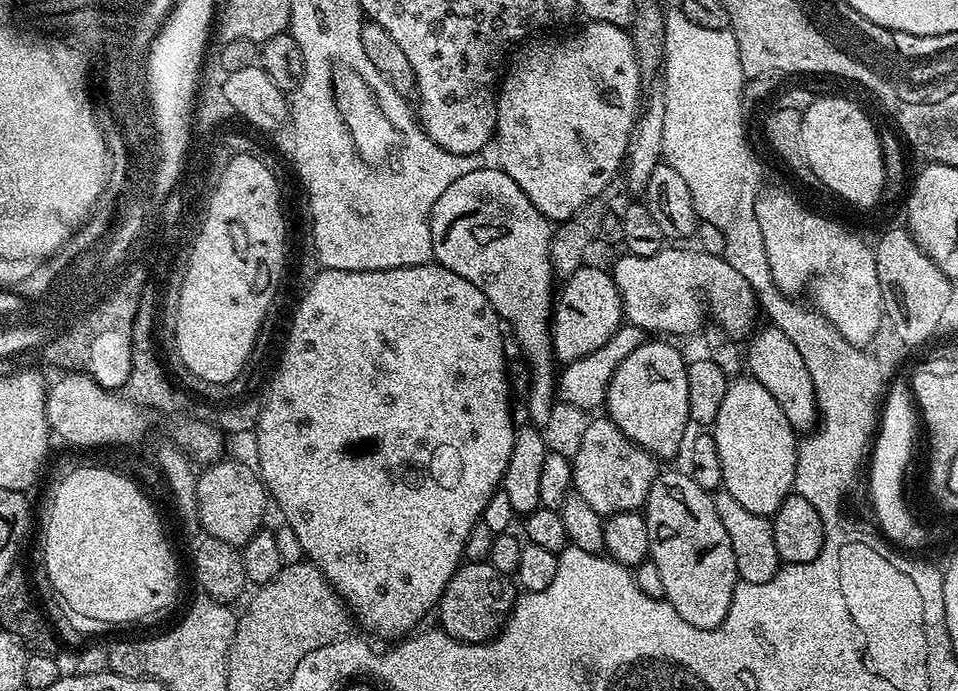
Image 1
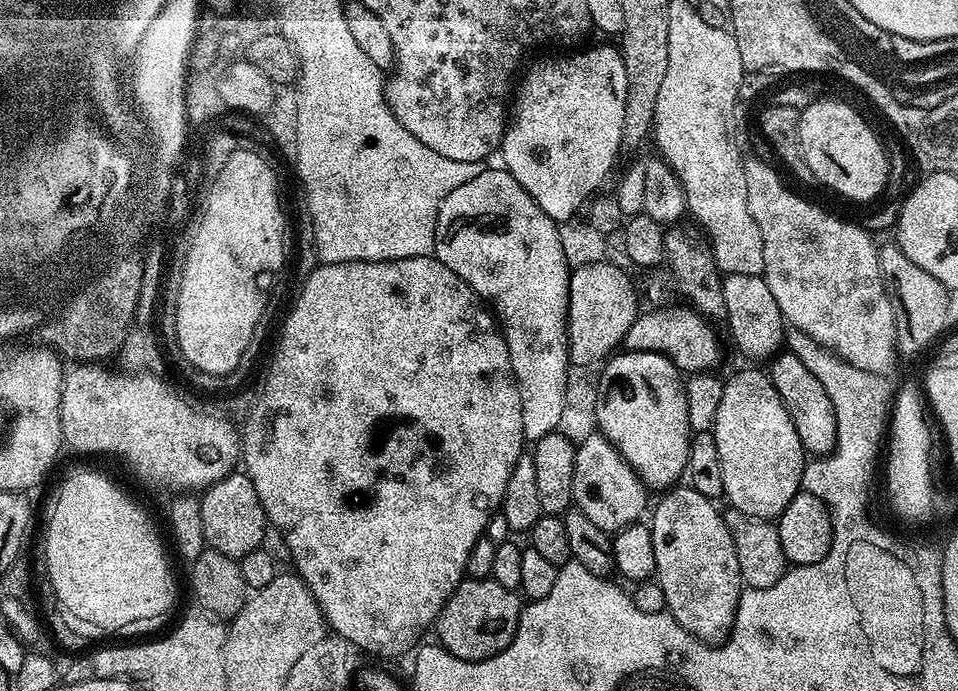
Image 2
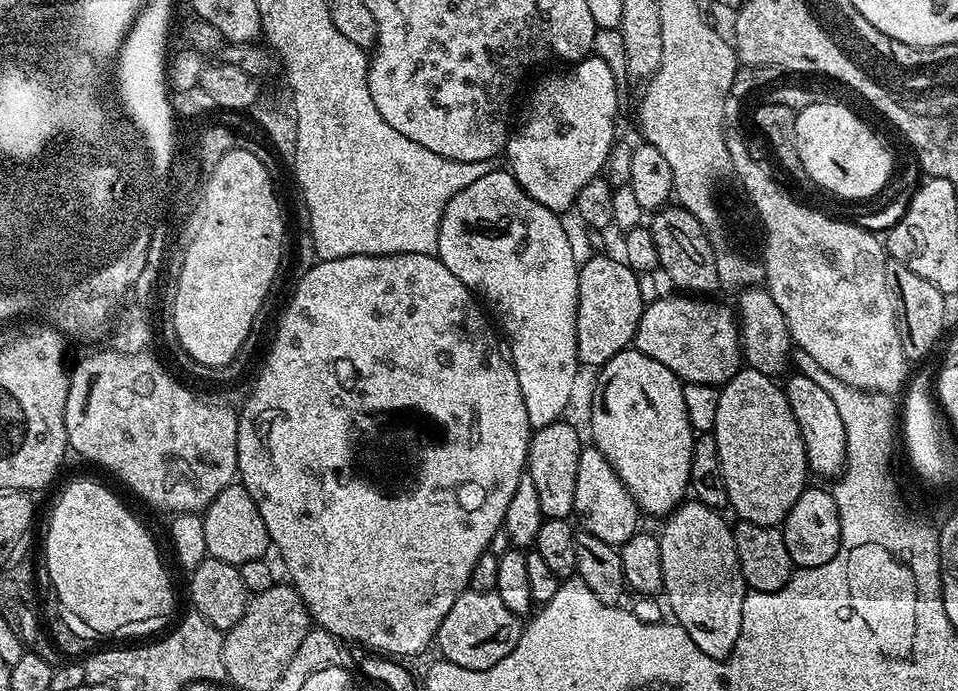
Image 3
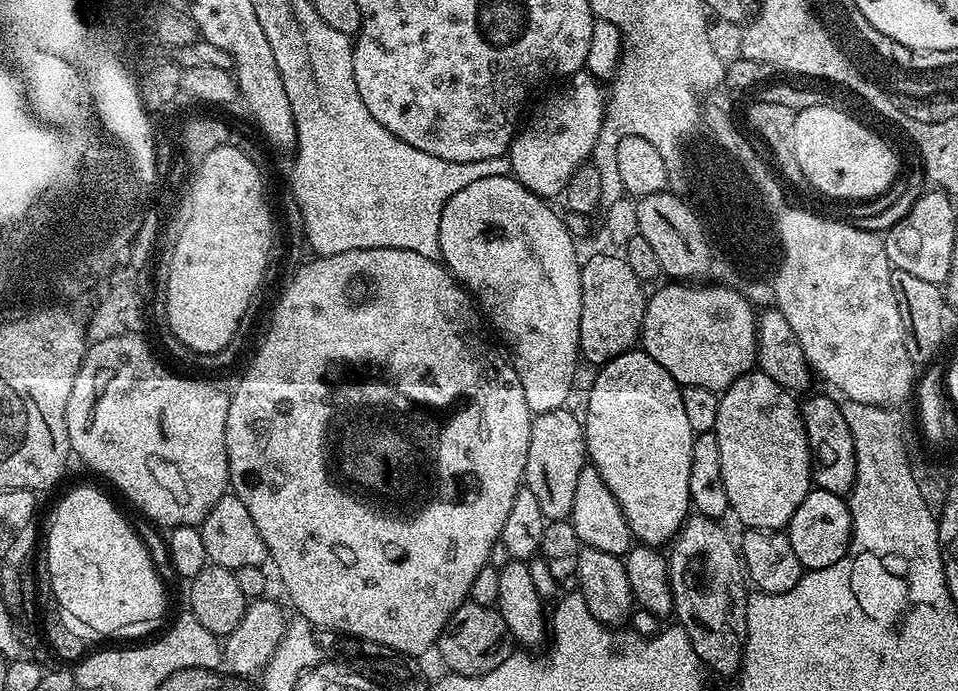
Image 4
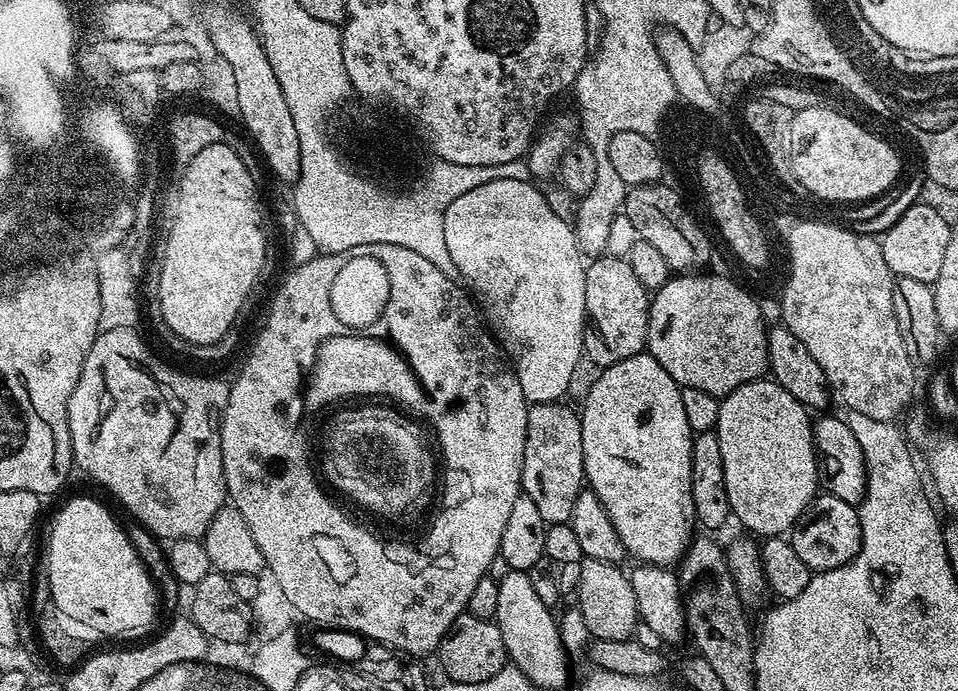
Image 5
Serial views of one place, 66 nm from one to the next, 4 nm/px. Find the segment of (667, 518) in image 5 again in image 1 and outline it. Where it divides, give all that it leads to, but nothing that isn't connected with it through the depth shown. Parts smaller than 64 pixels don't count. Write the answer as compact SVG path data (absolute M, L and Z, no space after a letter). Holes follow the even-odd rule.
M652 338L639 344L634 354L614 370L606 397L607 418L624 432L626 438L656 458L672 456L679 448L681 451L686 440L684 431L690 428L686 402L686 356L672 344L675 343L664 338Z

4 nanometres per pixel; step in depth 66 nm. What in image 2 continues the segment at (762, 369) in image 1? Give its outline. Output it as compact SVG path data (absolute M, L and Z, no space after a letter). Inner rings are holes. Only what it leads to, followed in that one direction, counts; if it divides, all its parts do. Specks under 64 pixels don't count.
M787 350L771 357L770 375L774 390L778 390L778 398L782 398L782 406L786 406L786 414L790 414L790 422L794 422L794 430L798 430L798 438L802 442L805 453L813 457L827 455L836 444L836 419L834 408L830 406L830 396L826 389L810 370L793 352Z

